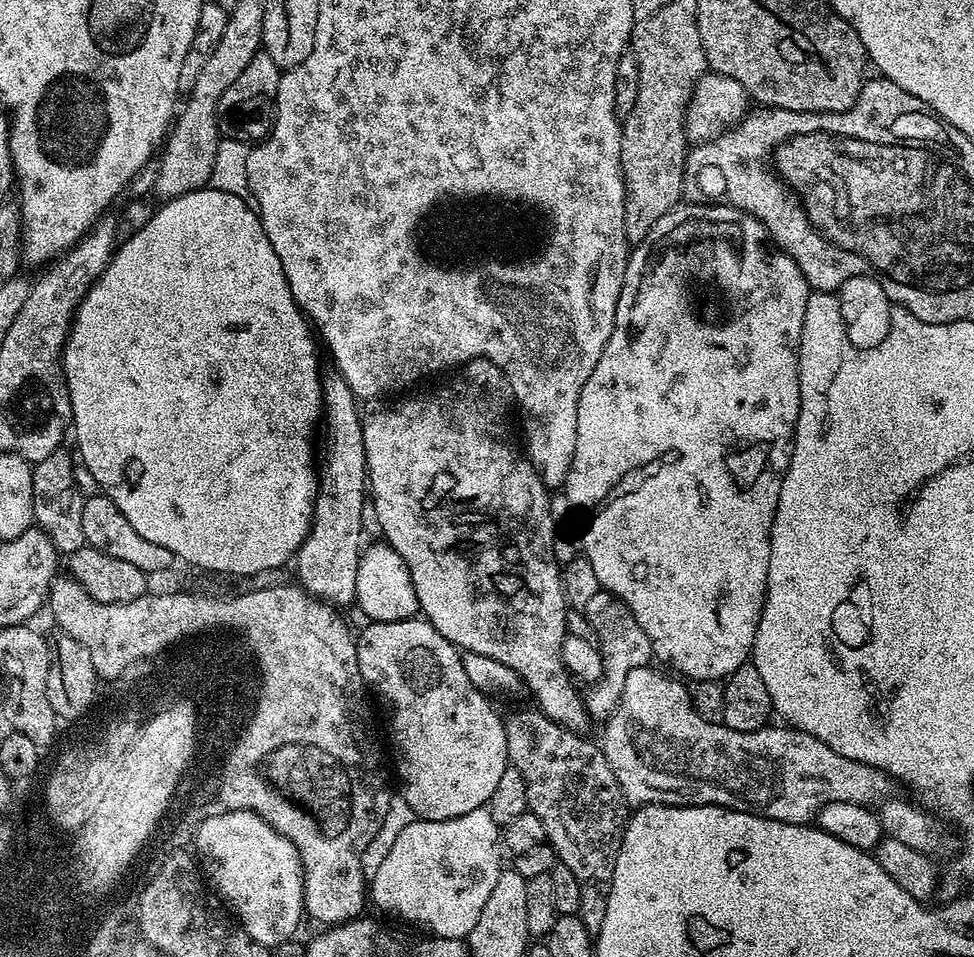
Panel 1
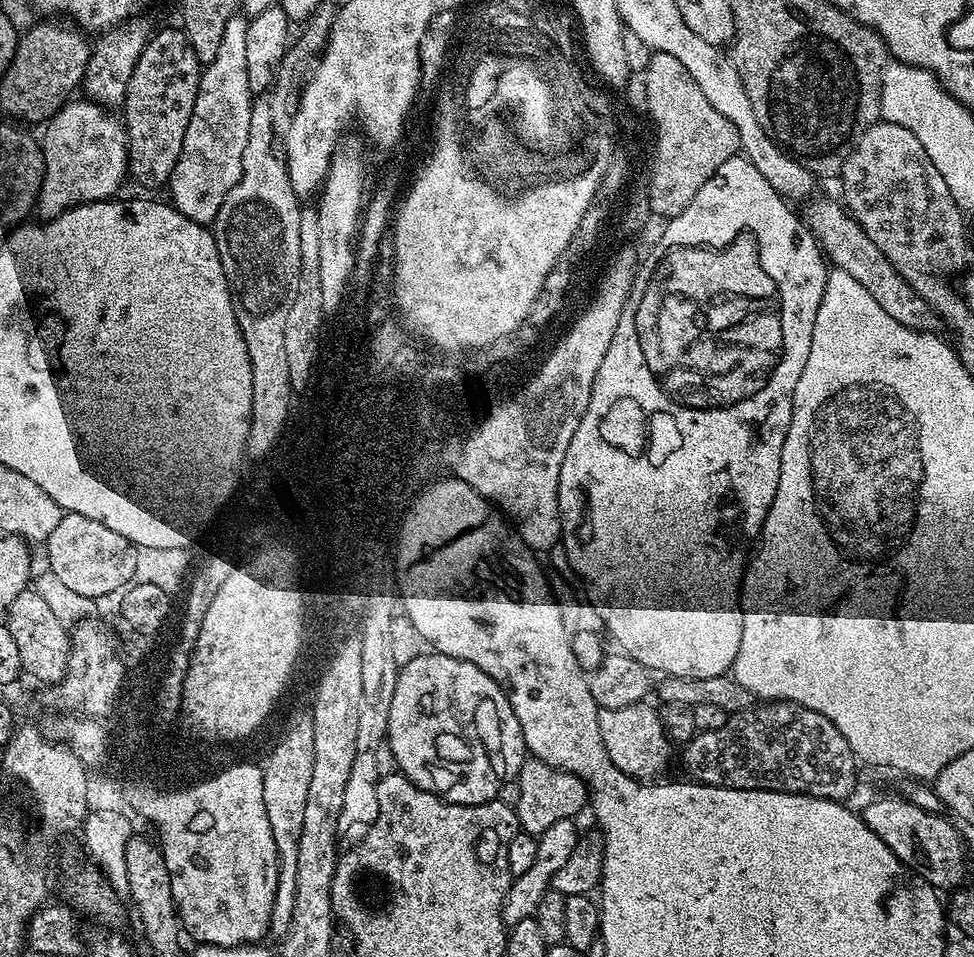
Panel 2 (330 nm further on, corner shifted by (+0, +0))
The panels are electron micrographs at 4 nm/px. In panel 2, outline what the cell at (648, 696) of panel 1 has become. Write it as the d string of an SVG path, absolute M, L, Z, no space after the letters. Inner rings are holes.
M641 702L621 709L600 708L598 714L598 730L602 732L602 741L605 742L606 753L610 762L625 776L631 776L641 782L651 781L668 764L672 756L673 741L662 730L659 711L651 708L651 703Z

